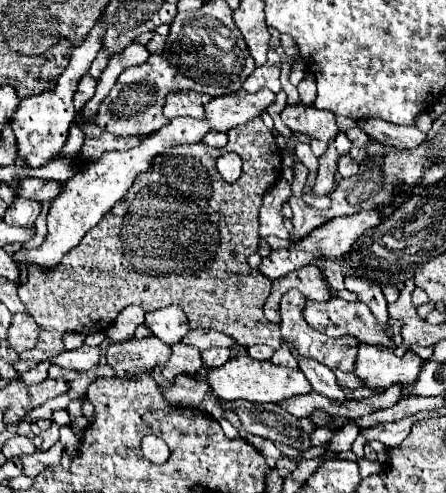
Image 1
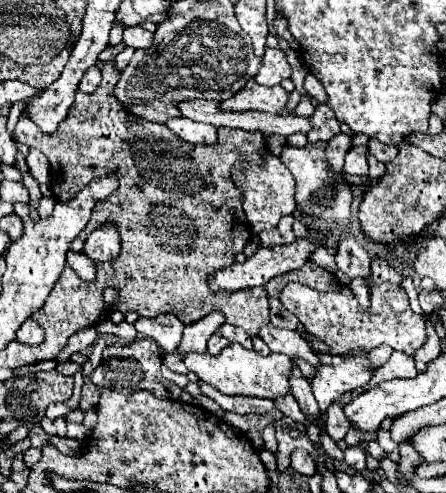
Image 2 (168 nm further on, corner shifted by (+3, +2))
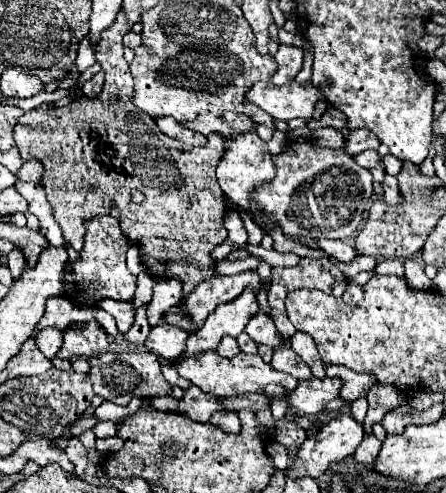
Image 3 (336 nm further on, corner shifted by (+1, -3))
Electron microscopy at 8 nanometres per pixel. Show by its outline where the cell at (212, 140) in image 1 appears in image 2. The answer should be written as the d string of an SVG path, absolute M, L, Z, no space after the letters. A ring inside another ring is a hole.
M171 118L167 120L165 126L189 144L215 144L215 138L217 138L215 126L199 124L189 118Z

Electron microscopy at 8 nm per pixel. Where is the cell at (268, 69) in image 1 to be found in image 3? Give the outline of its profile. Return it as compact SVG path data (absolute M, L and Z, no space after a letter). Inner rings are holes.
M279 45L279 51L275 53L277 61L277 71L273 73L271 81L273 85L285 85L295 79L295 75L303 67L303 49L299 47L289 47L289 45Z

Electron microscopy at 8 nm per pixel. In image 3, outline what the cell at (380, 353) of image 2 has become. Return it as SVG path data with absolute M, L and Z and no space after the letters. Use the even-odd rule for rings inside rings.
M339 365L327 367L327 377L333 377L333 375L343 379L341 397L345 401L355 401L359 397L365 397L367 391L371 389L371 385L375 383L373 373L353 373L351 369L345 369L345 367L339 367Z

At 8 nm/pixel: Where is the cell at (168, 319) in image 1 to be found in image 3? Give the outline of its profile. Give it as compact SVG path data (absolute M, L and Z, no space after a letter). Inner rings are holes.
M157 325L157 327L151 327L151 333L145 341L145 347L163 357L163 359L179 359L181 353L185 351L185 341L187 341L189 333L185 333L183 329L177 329L173 325Z

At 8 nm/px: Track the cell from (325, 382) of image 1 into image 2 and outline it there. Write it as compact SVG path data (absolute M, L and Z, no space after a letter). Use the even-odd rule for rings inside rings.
M267 322L263 328L259 328L257 336L271 348L271 352L279 352L289 358L303 358L309 364L319 366L319 358L311 352L309 344L299 336L297 330L281 330Z

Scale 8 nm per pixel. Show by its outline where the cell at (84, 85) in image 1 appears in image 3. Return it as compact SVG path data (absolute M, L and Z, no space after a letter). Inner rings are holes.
M99 71L99 73L95 73L85 85L83 85L83 93L87 95L87 97L97 97L99 93L101 93L101 89L103 89L103 71Z

